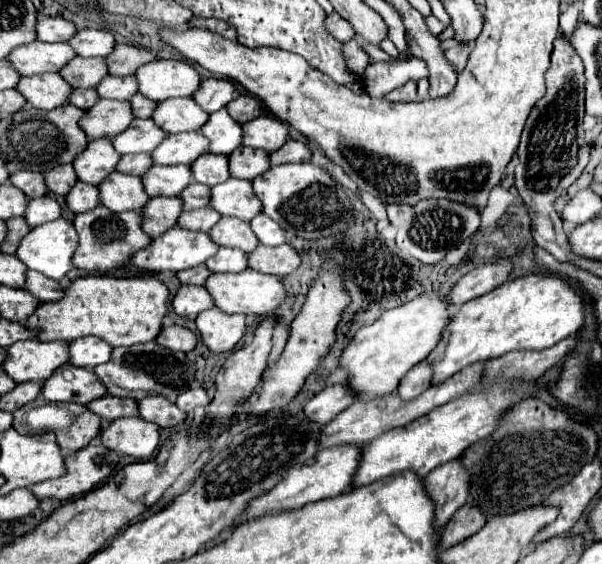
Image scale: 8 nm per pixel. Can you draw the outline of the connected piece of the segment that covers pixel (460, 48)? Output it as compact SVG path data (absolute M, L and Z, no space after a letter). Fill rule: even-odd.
M452 45L452 49L446 51L446 57L450 57L450 65L454 65L454 69L458 69L458 73L466 67L468 55L470 55L470 47L466 47L466 45Z

